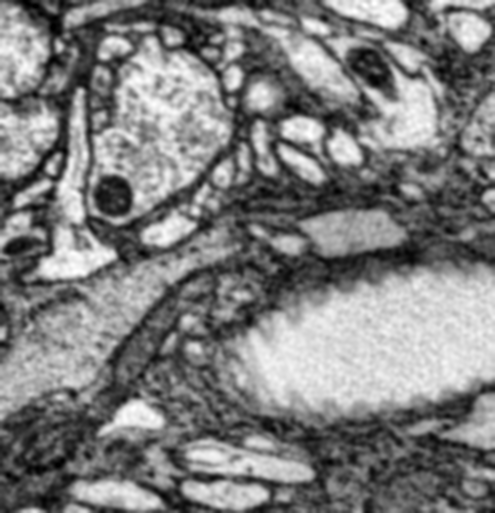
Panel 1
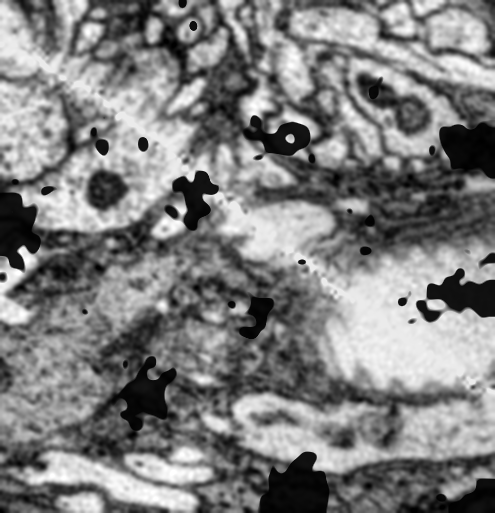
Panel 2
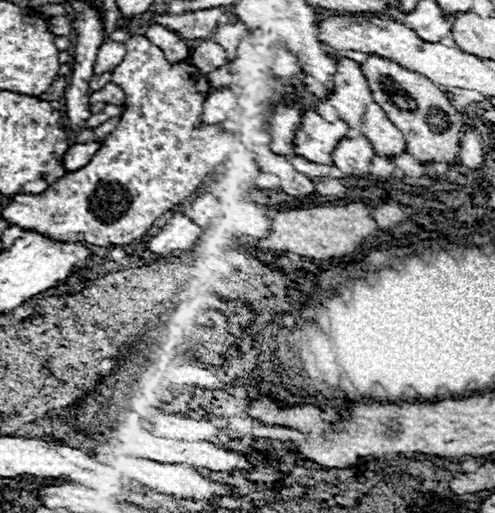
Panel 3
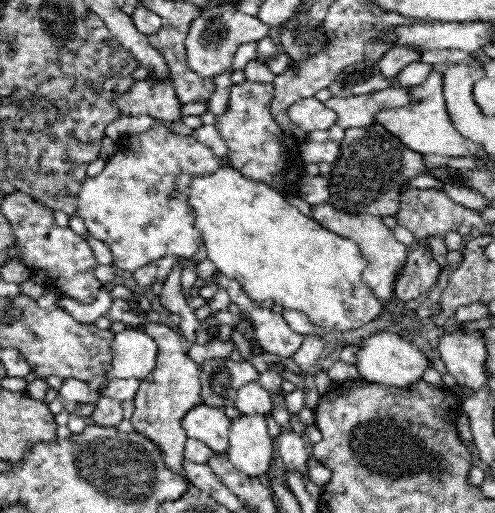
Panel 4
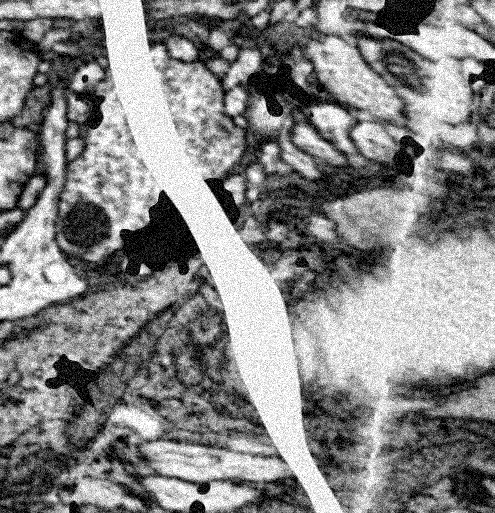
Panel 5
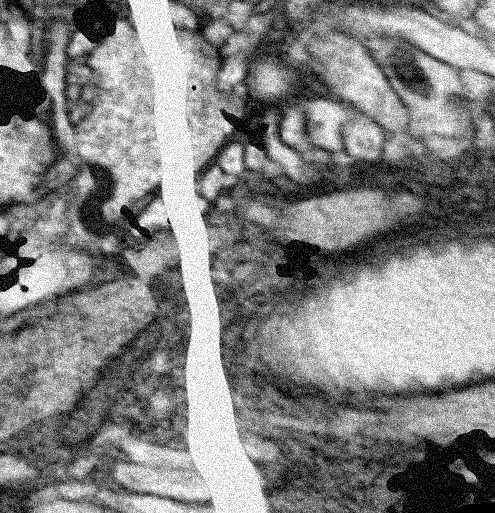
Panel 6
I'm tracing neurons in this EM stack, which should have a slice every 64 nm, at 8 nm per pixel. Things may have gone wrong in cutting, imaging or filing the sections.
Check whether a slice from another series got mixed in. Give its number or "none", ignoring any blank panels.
4

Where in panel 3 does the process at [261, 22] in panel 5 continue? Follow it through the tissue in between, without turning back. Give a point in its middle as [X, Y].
[228, 37]

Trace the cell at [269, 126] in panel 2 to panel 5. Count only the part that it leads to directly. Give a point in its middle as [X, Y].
[331, 121]

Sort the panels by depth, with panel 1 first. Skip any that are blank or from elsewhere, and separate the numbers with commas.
1, 5, 6, 3, 2

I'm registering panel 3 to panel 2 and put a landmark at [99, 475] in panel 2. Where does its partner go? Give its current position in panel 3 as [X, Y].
[74, 466]

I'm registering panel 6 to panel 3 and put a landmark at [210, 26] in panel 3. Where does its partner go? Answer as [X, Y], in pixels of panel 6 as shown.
[220, 1]

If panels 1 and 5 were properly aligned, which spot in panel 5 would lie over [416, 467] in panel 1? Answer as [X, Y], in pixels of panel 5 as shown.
[451, 435]

